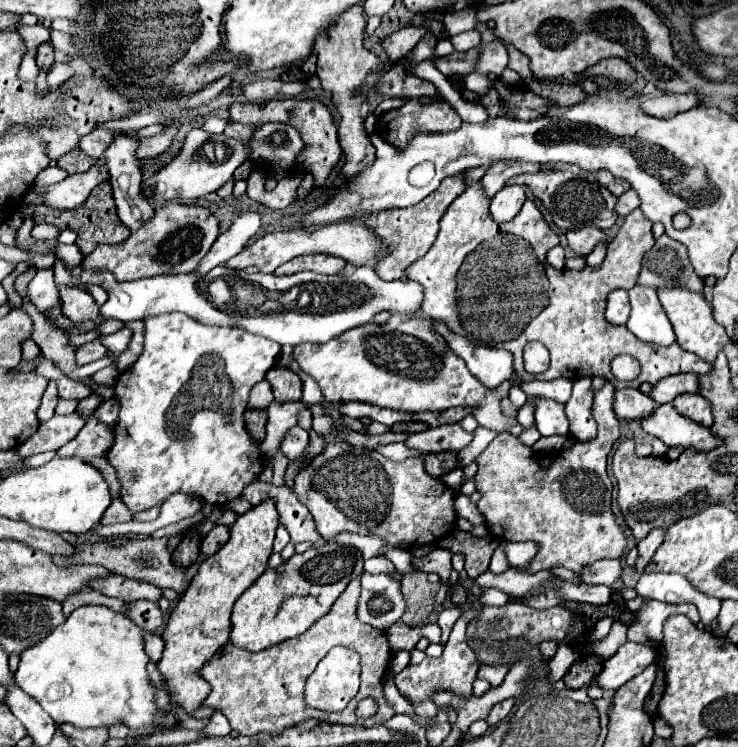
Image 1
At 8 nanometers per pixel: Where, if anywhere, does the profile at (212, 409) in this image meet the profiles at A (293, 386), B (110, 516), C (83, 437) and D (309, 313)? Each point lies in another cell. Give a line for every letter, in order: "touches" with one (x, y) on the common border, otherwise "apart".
A: touches (268, 370)
B: touches (126, 505)
C: touches (113, 440)
D: touches (216, 325)

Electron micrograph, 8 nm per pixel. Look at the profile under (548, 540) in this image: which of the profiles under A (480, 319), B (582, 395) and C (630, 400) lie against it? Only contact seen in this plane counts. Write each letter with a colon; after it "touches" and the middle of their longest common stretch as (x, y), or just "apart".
A: touches (611, 384)
B: touches (593, 420)
C: touches (613, 407)

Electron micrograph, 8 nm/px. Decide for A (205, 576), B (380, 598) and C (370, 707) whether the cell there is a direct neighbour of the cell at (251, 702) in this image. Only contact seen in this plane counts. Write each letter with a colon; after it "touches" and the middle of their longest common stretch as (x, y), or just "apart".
A: touches (203, 667)
B: touches (357, 613)
C: touches (360, 700)

